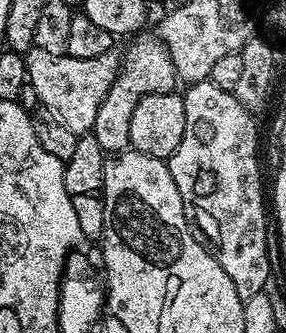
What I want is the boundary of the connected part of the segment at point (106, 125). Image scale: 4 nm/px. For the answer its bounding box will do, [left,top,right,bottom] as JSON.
[92,35,180,155]

